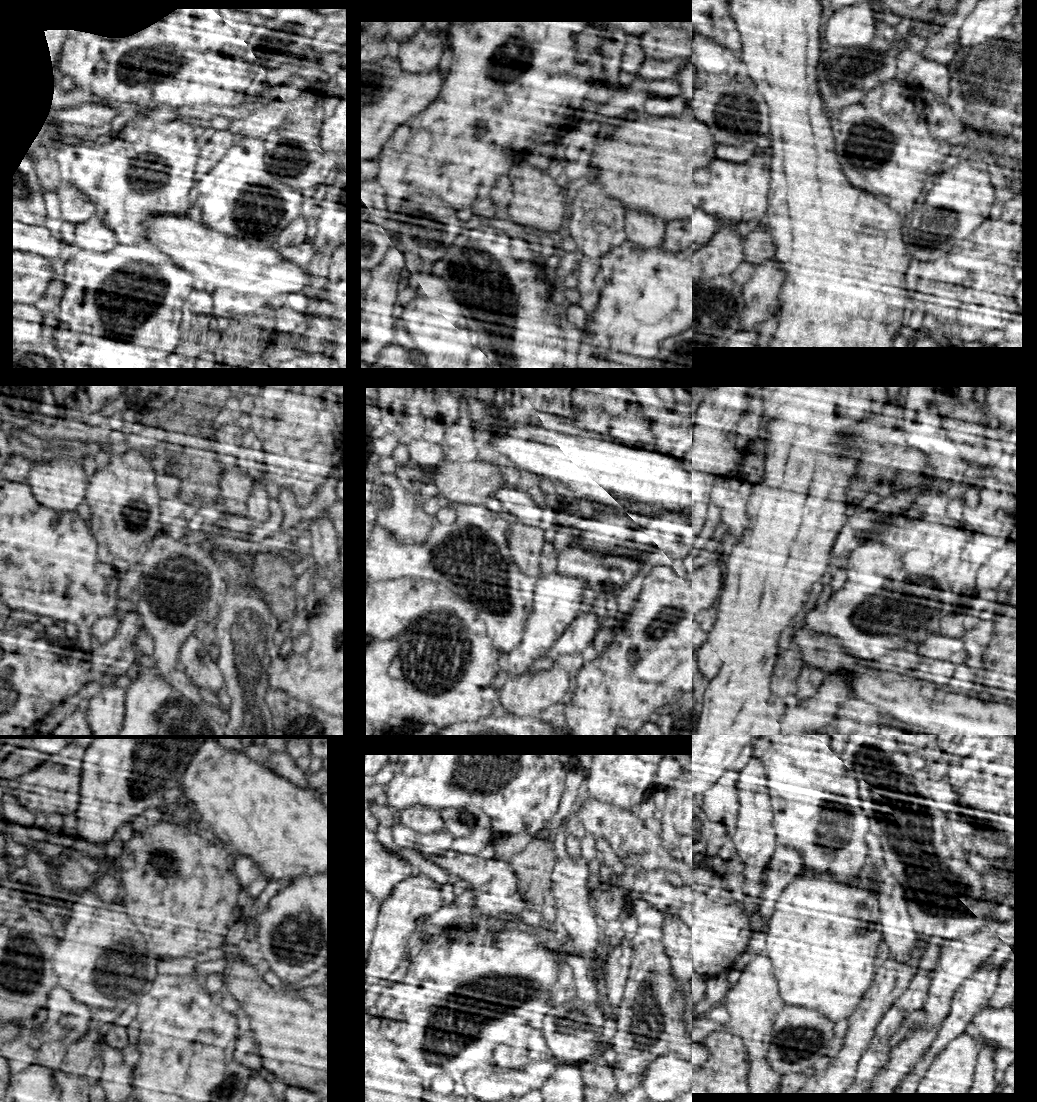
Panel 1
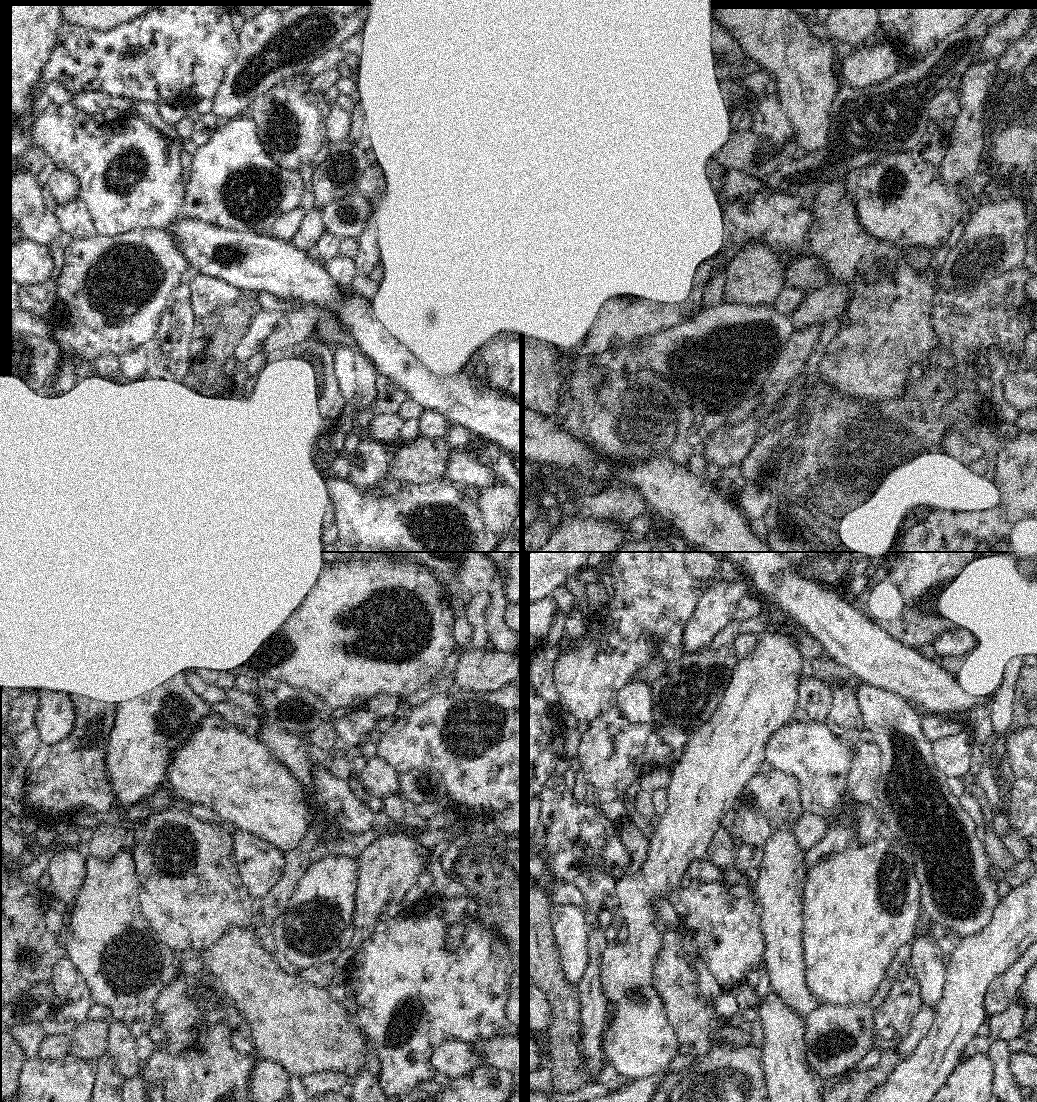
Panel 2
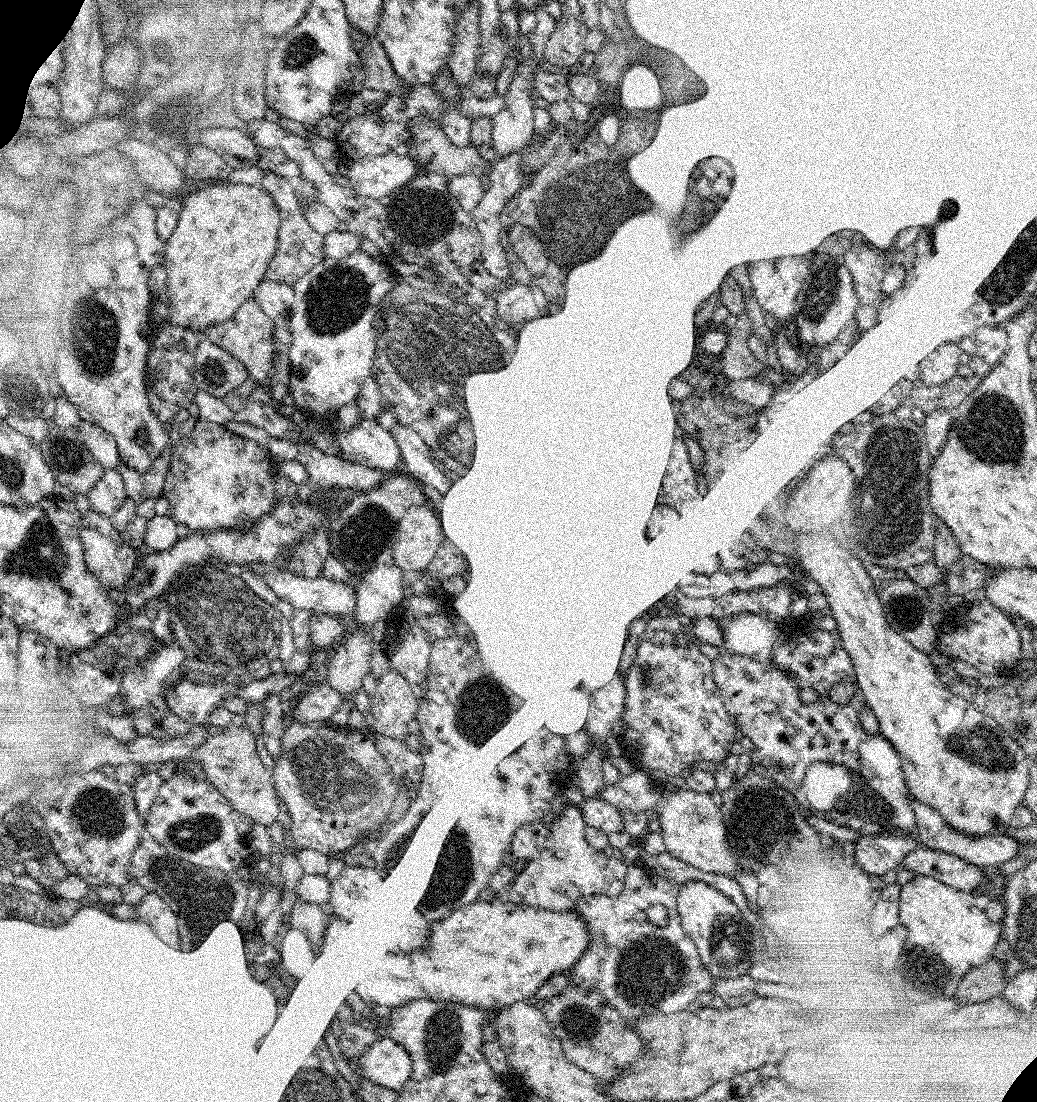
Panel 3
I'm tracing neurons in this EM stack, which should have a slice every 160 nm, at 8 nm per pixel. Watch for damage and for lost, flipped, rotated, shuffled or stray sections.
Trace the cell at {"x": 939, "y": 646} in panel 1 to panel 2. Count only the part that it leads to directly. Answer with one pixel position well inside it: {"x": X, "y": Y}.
{"x": 957, "y": 643}

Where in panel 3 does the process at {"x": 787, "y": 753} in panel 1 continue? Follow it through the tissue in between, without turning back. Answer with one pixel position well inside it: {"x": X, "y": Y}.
{"x": 821, "y": 501}

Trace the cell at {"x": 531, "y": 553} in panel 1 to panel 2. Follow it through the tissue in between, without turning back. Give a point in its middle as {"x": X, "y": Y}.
{"x": 500, "y": 507}

